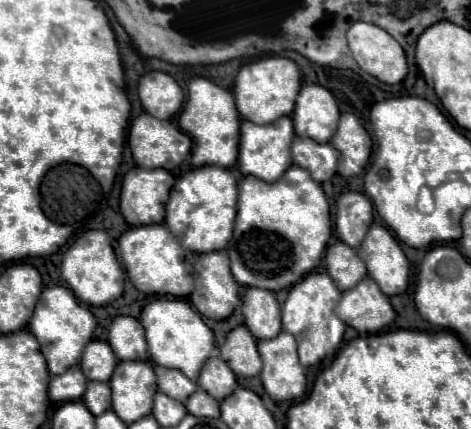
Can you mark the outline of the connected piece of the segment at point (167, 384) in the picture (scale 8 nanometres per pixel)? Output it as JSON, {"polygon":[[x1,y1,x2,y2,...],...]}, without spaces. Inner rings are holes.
{"polygon":[[155,366,155,374,157,374,159,392,163,392,179,402,185,402,185,398,189,398,197,390,197,384,193,380,189,380,181,370]]}

